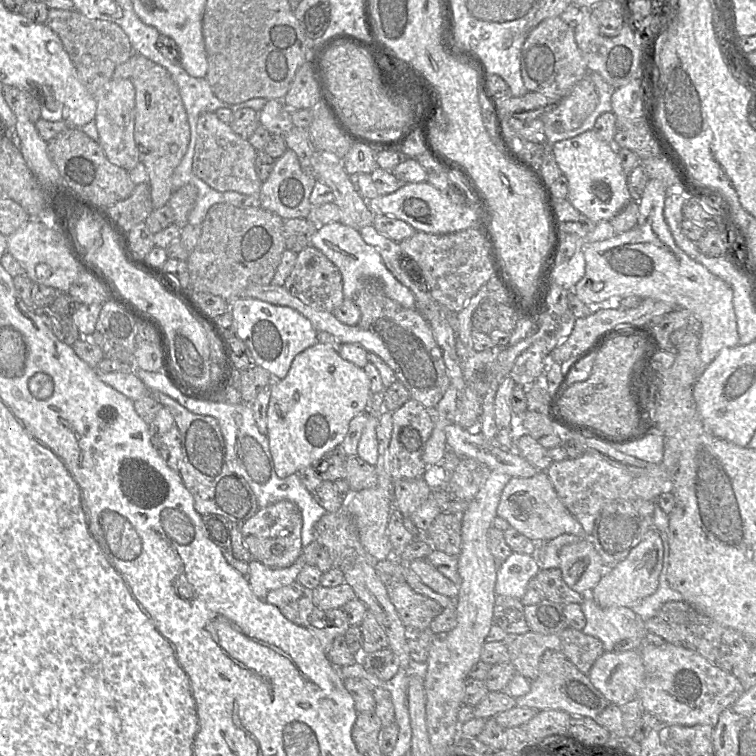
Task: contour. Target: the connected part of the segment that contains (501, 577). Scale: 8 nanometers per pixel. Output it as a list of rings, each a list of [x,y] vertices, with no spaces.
[[[513,552],[498,566],[496,595],[521,599],[528,582],[535,578],[539,570],[539,564],[534,556]]]

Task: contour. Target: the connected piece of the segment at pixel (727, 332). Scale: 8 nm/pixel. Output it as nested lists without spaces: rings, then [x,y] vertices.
[[[649,179],[638,202],[639,215],[636,225],[624,233],[584,246],[585,274],[570,292],[587,304],[591,308],[591,313],[599,308],[597,304],[609,298],[625,298],[627,296],[652,298],[691,311],[702,325],[699,336],[699,377],[720,350],[739,345],[739,334],[733,308],[733,292],[726,282],[712,274],[702,264],[694,261],[676,245],[664,219],[664,202],[667,195],[668,187],[661,180]]]

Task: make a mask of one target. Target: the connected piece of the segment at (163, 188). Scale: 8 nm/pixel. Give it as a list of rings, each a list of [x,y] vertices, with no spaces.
[[[134,53],[131,81],[135,88],[134,140],[139,160],[149,176],[154,208],[167,205],[172,194],[172,174],[184,157],[189,141],[190,126],[179,90],[170,73],[146,57]]]

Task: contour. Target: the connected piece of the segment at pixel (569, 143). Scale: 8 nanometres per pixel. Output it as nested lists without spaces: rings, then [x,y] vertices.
[[[588,130],[575,137],[556,142],[551,151],[568,180],[569,202],[583,215],[595,223],[610,221],[628,202],[631,196],[627,187],[621,160],[609,143]]]

